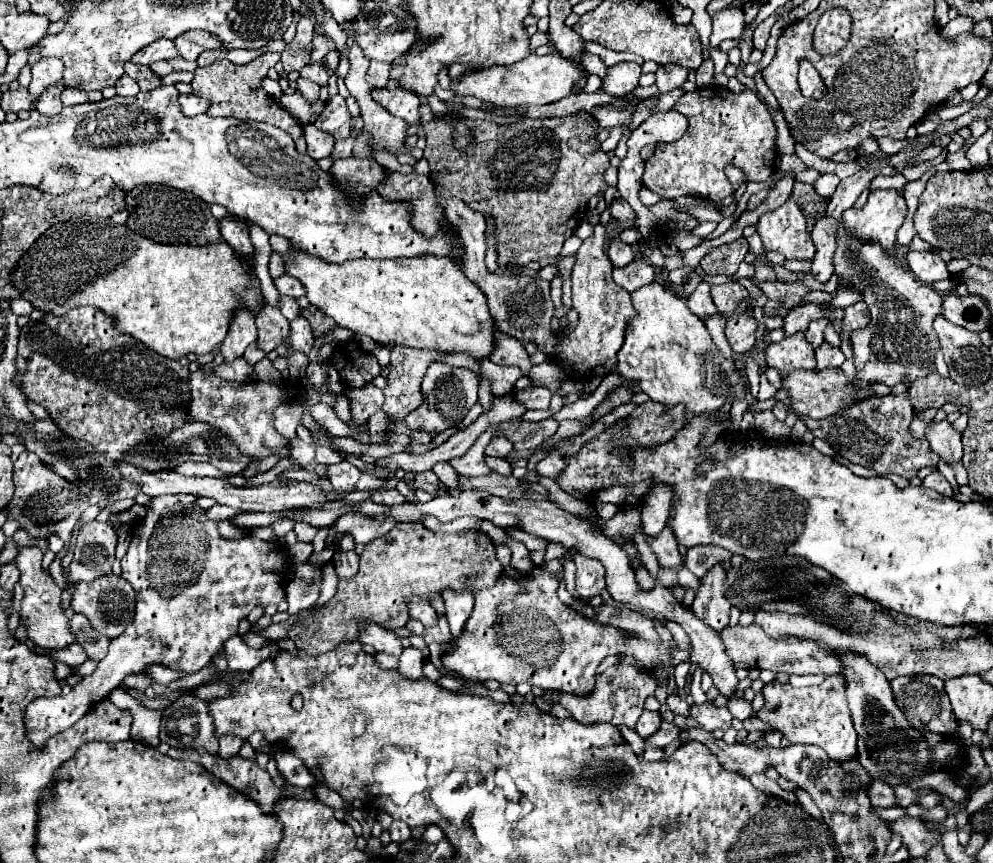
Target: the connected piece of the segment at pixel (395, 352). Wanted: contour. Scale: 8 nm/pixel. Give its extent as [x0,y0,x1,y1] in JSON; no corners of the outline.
[383,346,481,420]

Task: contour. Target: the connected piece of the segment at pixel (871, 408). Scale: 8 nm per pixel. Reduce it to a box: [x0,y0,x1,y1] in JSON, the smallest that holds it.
[813,392,939,480]

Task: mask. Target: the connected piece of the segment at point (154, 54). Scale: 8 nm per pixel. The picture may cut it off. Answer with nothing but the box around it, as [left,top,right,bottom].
[131,38,177,64]

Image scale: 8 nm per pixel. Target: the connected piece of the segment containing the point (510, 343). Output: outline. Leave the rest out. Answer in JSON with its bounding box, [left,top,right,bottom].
[489,332,531,376]

